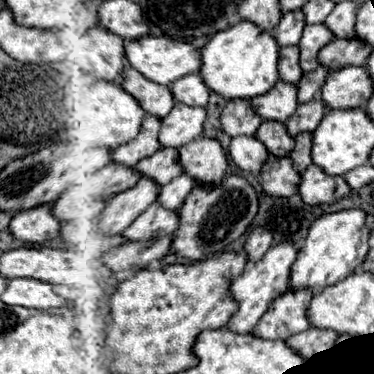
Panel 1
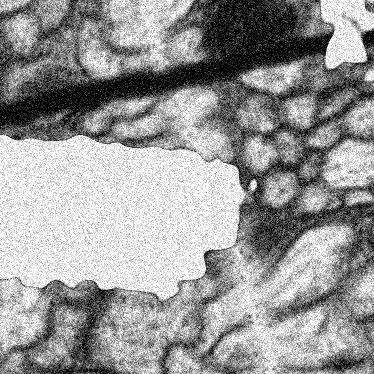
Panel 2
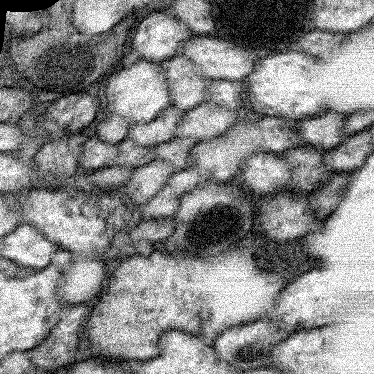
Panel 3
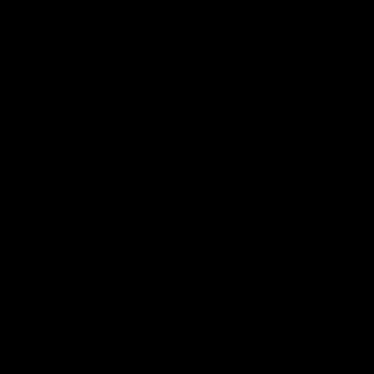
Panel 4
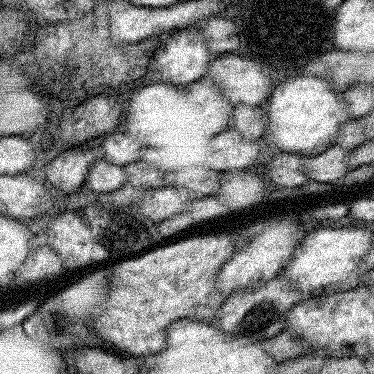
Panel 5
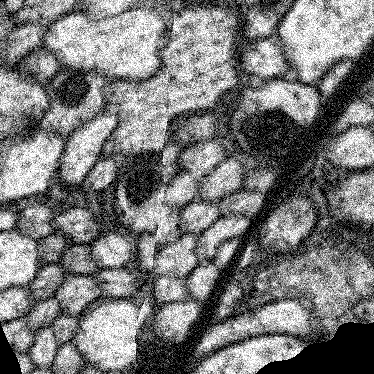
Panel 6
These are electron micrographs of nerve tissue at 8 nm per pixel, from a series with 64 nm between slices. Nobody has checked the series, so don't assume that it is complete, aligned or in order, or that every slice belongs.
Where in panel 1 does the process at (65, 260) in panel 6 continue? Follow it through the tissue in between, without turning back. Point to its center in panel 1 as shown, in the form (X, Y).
(276, 137)

